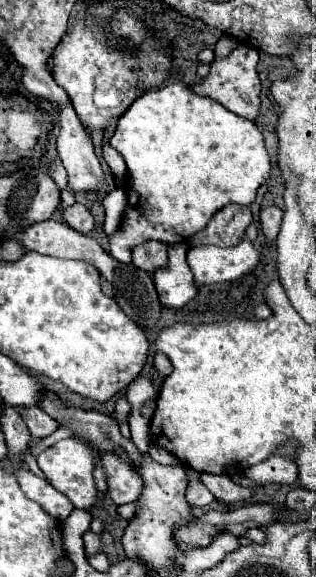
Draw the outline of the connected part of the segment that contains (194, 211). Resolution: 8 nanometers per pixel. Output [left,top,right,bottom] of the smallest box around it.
[109,81,271,265]

